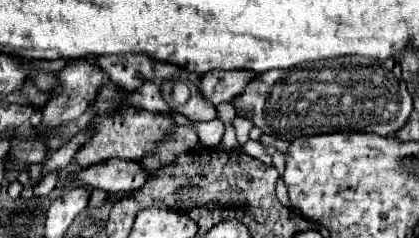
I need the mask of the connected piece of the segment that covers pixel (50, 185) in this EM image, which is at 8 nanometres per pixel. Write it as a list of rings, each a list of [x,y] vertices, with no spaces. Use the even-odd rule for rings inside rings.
[[[52,171],[41,180],[40,184],[34,186],[34,196],[46,197],[56,187],[56,183],[58,183],[58,171]]]

